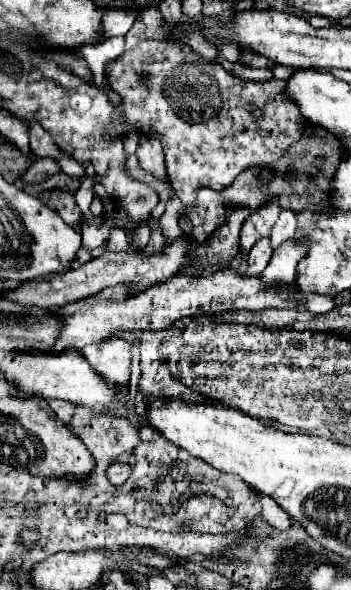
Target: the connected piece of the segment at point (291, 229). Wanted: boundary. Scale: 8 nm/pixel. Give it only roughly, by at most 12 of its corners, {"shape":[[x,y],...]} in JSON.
{"shape":[[280,212],[270,246],[276,250],[296,232],[296,212]]}

